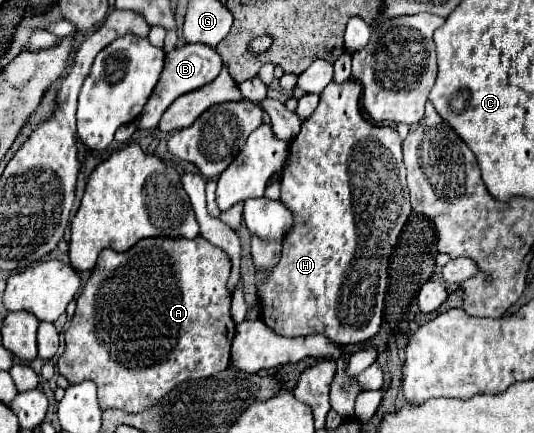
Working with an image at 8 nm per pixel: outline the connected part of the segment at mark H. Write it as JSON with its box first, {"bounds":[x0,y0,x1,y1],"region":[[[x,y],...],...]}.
{"bounds":[257,80,411,346],"region":[[[347,80],[343,84],[331,82],[321,92],[319,106],[315,108],[311,118],[307,118],[303,122],[301,132],[289,146],[289,156],[287,156],[287,162],[283,166],[283,176],[281,176],[281,200],[283,200],[283,204],[287,204],[287,208],[291,208],[295,212],[297,224],[295,224],[295,232],[291,232],[291,236],[287,236],[287,240],[283,240],[283,252],[281,252],[279,264],[275,266],[275,272],[271,272],[267,276],[257,274],[257,296],[261,302],[261,318],[269,328],[273,328],[275,332],[279,332],[283,336],[325,334],[327,340],[331,340],[337,346],[357,344],[357,342],[365,342],[365,340],[373,338],[379,332],[381,320],[383,320],[383,306],[385,306],[385,292],[387,292],[387,264],[389,264],[393,246],[401,234],[401,228],[405,226],[405,222],[411,214],[411,204],[409,204],[409,192],[407,192],[407,184],[405,184],[401,138],[395,128],[375,126],[369,120],[365,120],[361,114],[361,108],[359,108],[359,100],[361,100],[361,84],[357,80]]]}

